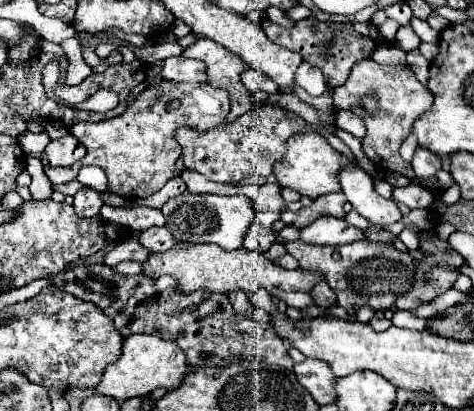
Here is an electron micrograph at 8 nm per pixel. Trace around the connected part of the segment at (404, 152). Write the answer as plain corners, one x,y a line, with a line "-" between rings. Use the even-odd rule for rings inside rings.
411,133
401,145
399,151
400,155
405,161
410,163
412,161
417,146
417,138
413,133

